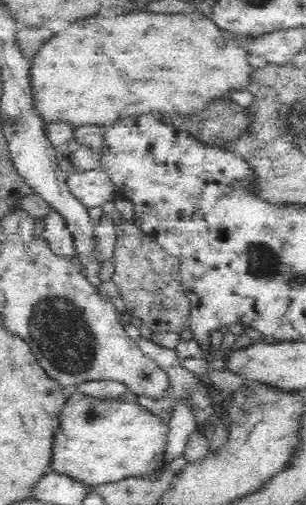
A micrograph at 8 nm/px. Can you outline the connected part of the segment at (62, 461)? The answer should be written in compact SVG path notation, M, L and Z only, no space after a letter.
M75 390L61 411L61 427L55 435L51 468L57 473L71 475L81 482L93 485L123 481L129 477L147 479L167 466L165 453L169 423L170 420L151 412L143 400L127 403L119 398L100 398L85 394L83 390Z

